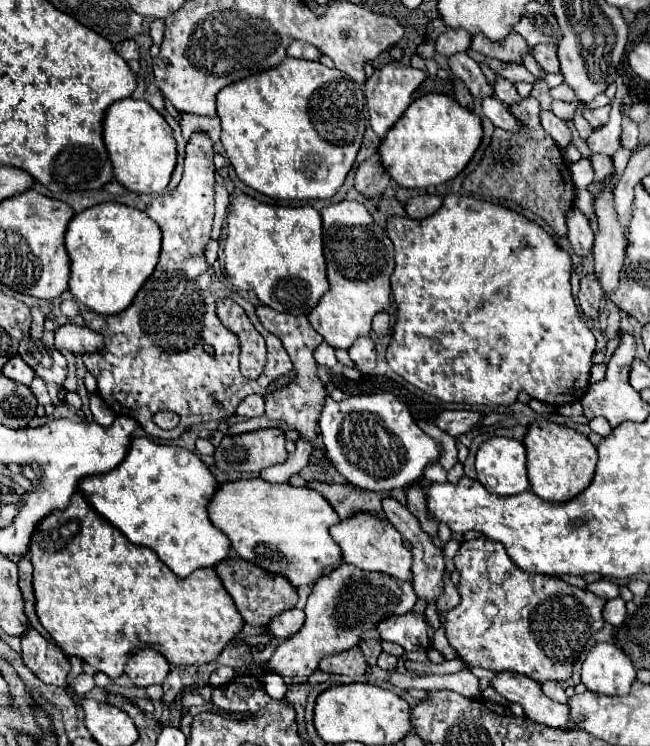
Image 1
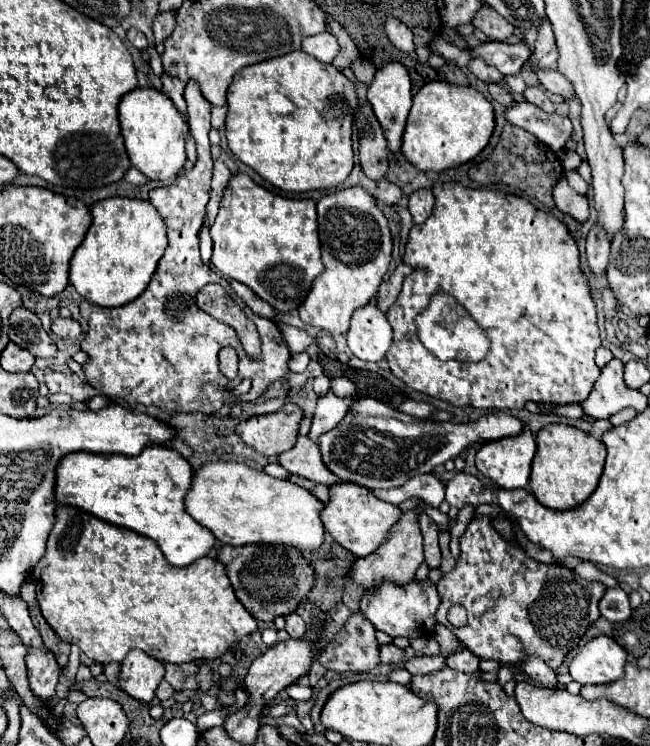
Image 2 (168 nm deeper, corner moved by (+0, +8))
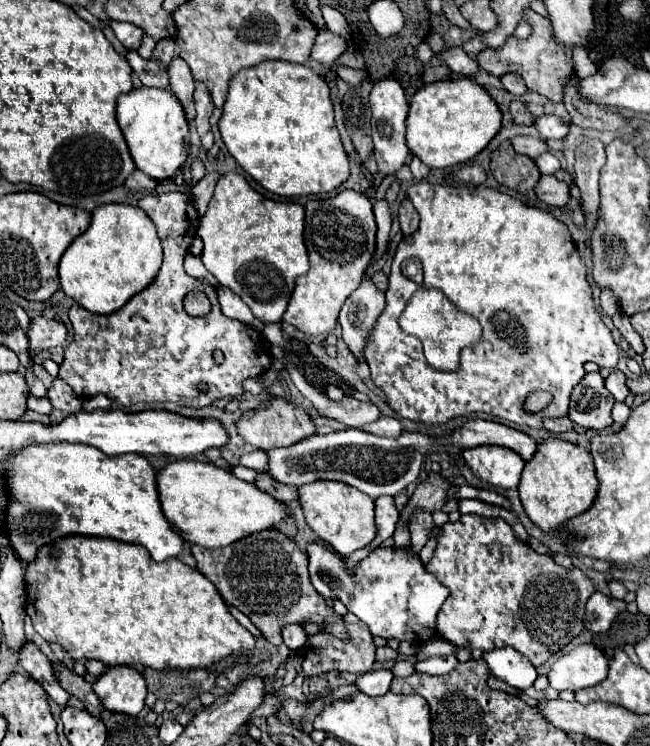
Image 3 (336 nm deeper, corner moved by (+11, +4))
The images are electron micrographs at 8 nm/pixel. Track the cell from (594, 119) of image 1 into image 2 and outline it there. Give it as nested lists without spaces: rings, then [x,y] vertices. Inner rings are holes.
[[[516,101],[514,105],[504,107],[504,117],[510,125],[522,127],[546,143],[552,151],[564,149],[566,141],[573,133],[572,121],[558,113],[548,115],[532,103]]]

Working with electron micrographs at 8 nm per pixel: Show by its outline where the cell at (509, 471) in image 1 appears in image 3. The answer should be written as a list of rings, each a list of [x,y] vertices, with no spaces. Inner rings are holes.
[[[471,447],[463,451],[463,459],[479,479],[503,489],[515,489],[525,467],[525,461],[507,447]]]

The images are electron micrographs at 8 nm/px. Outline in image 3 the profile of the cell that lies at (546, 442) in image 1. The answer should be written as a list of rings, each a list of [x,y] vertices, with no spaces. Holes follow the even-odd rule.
[[[547,439],[545,443],[539,445],[535,457],[525,465],[517,489],[527,517],[543,533],[561,535],[559,533],[561,527],[569,519],[585,513],[597,497],[599,481],[595,477],[593,457],[589,451],[585,451],[579,445],[567,443],[563,439]]]

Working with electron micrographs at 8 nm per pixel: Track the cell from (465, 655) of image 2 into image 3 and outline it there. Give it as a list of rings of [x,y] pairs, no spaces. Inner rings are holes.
[[[443,655],[443,657],[429,657],[425,661],[415,663],[415,671],[419,673],[429,673],[429,675],[445,675],[457,667],[457,659],[453,655]]]

